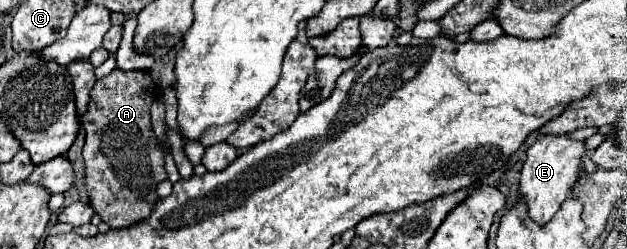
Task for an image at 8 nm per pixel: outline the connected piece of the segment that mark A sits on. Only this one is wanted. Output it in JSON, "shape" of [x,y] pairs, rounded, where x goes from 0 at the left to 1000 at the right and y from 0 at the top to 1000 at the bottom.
{"shape":[[[179,281],[172,305],[153,321],[144,369],[140,450],[131,466],[131,506],[137,522],[137,578],[131,602],[137,659],[134,747],[144,795],[144,827],[175,916],[201,916],[230,876],[236,876],[252,779],[249,739],[265,723],[262,691],[262,627],[252,586],[252,554],[239,506],[239,410],[249,402],[252,353],[246,345],[236,289],[220,281]]]}

